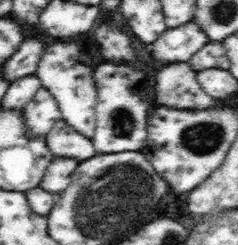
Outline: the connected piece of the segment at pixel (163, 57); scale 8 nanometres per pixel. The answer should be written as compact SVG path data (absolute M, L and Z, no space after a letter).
M193 21L168 28L150 47L155 61L163 64L187 62L198 53L210 40L201 27Z

